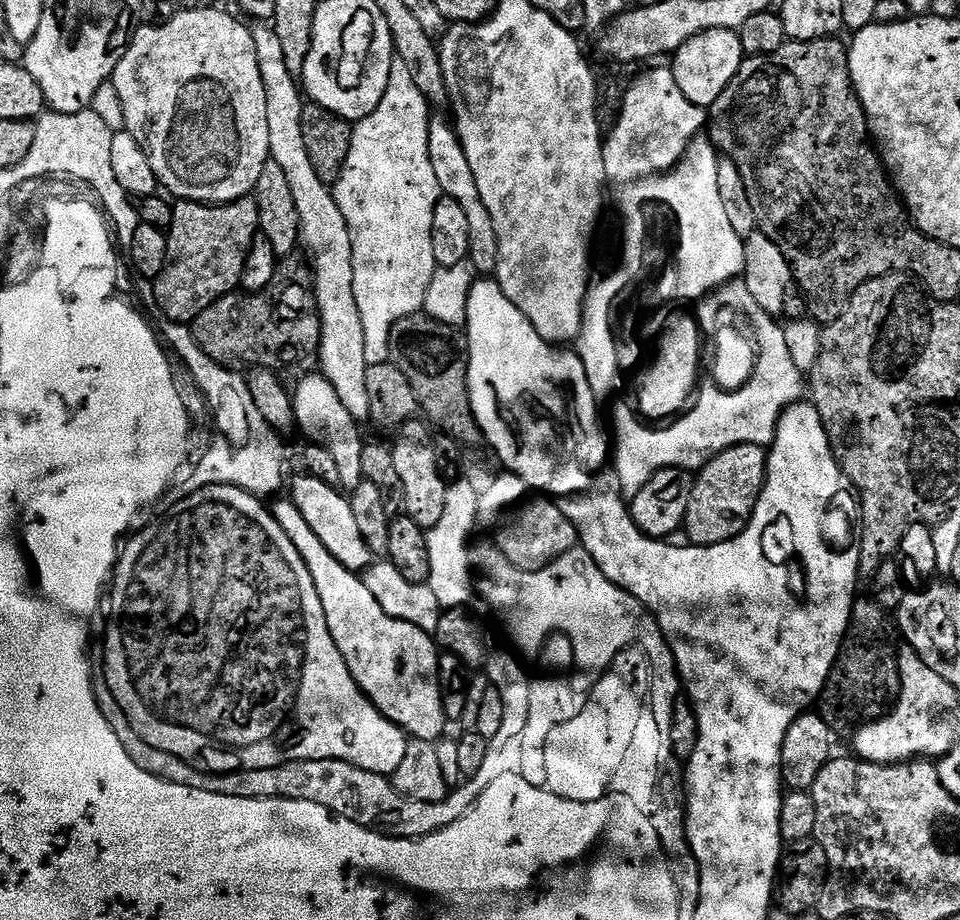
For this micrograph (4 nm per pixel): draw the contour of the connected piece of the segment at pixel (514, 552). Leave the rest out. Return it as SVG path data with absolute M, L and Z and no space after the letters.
M525 499L499 525L500 537L495 537L494 540L500 553L511 564L518 566L518 570L523 572L537 572L543 568L550 567L554 561L562 558L562 554L566 554L571 548L577 547L578 544L576 528L570 522L570 518L566 518L566 514L562 514L560 507L551 499L536 499L540 500Z

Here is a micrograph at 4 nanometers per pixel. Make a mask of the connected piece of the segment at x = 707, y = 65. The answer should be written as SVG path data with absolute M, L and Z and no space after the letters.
M706 30L702 34L694 34L671 57L670 67L678 82L678 90L686 94L691 104L699 108L711 109L713 102L730 86L734 74L744 64L746 59L739 31L736 30Z

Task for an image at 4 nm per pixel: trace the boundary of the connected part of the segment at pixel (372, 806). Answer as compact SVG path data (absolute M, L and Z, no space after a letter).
M93 655L90 663L92 689L94 698L102 710L102 718L110 722L110 730L118 734L118 742L122 742L122 746L126 746L126 754L134 758L134 766L174 786L206 790L210 794L222 794L230 798L314 802L318 806L326 806L326 810L330 810L335 816L346 818L350 822L358 822L358 826L368 828L371 832L380 832L383 836L396 836L400 840L419 840L422 836L429 836L458 822L462 814L466 814L466 810L474 806L474 802L494 779L494 769L491 763L487 763L482 766L482 770L478 770L478 774L467 777L459 788L449 791L442 802L418 802L418 798L406 798L406 794L399 792L389 777L362 770L350 762L341 760L295 760L266 770L200 772L194 766L182 762L182 758L174 758L174 754L165 754L163 750L154 750L154 746L146 746L146 742L142 742L142 738L134 734L134 726L130 726L126 714L122 714L118 698L110 694L110 686L104 673L103 655Z

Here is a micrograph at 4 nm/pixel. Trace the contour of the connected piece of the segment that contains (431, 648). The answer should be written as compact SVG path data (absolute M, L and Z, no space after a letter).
M288 498L279 500L275 501L276 505L271 505L272 516L278 522L278 526L286 530L286 538L294 542L298 554L302 554L310 570L310 578L314 578L314 586L318 590L318 598L322 598L322 610L326 614L326 626L330 626L330 638L334 638L334 646L338 646L350 674L356 680L356 685L391 724L396 724L411 739L439 741L445 735L446 717L442 710L442 694L438 690L440 656L435 639L418 626L386 614L364 585L363 579L346 566L342 566L342 562L338 562L334 554L330 554L326 546L322 546L318 534L310 530L298 506L294 506Z

